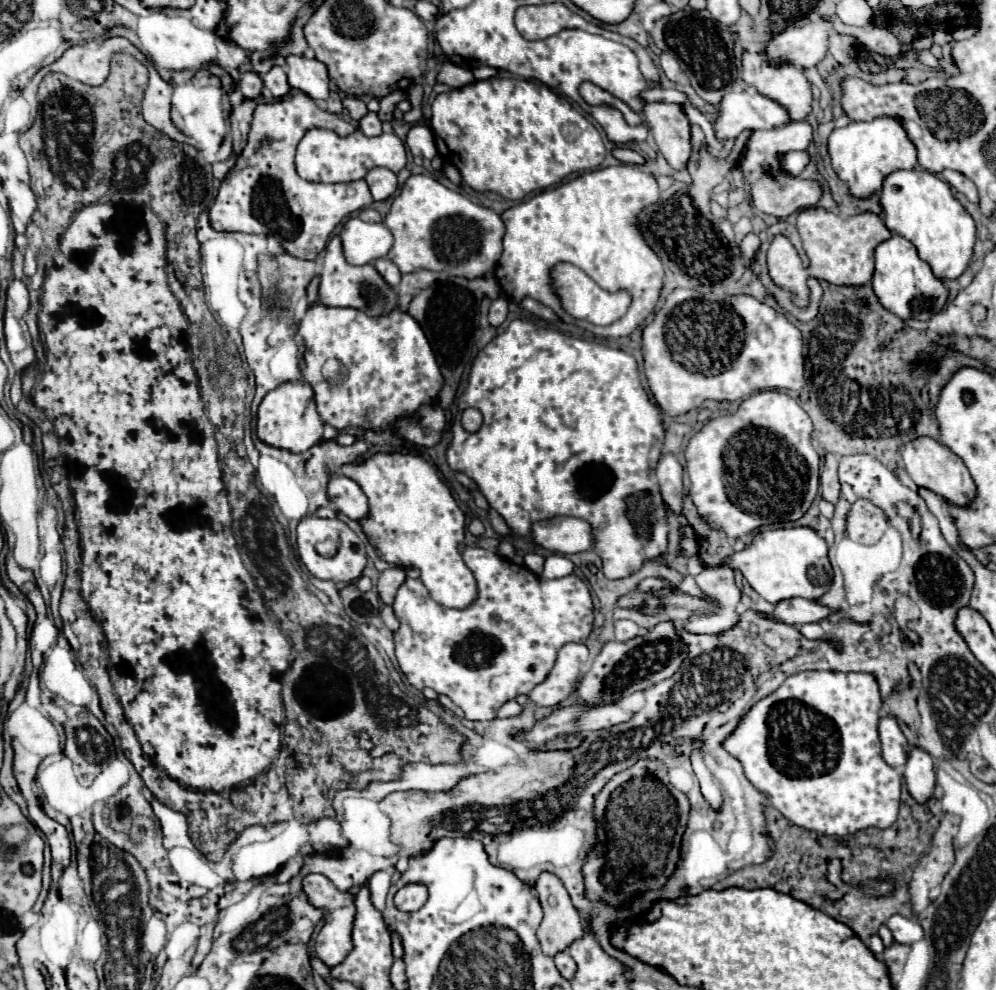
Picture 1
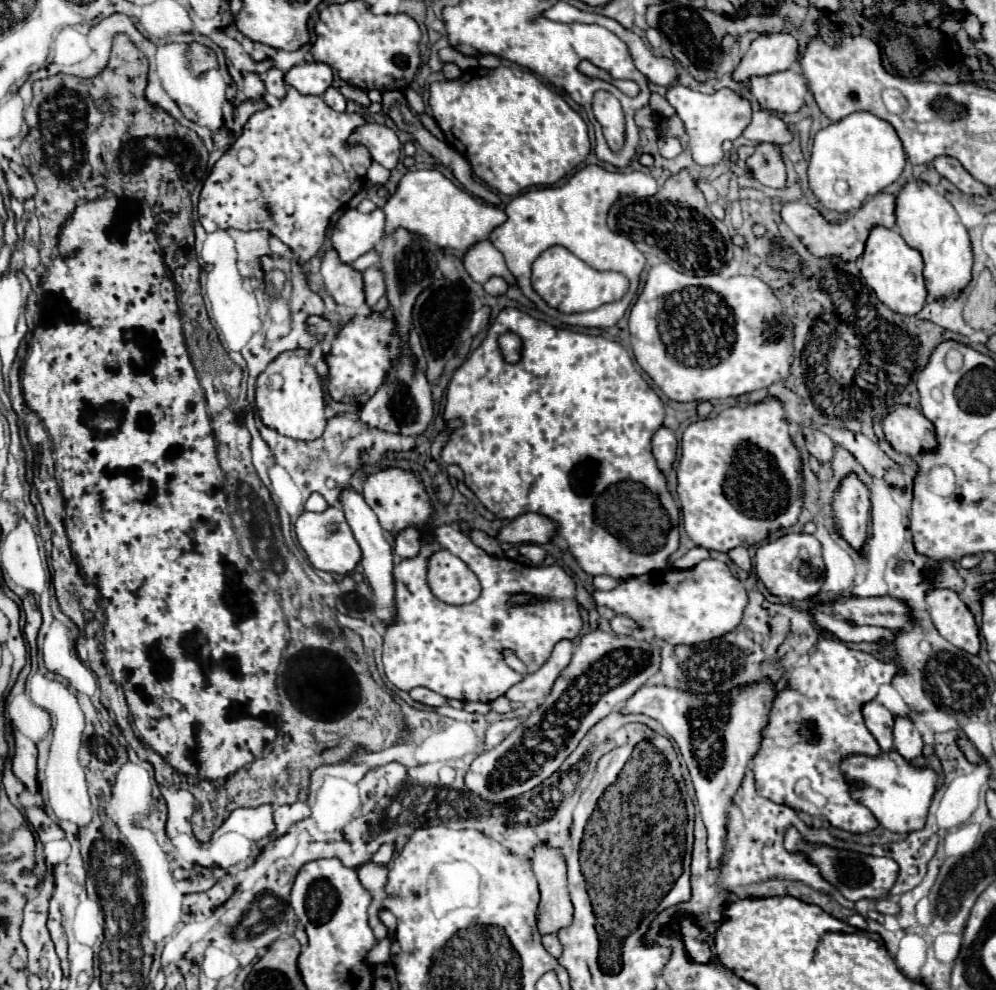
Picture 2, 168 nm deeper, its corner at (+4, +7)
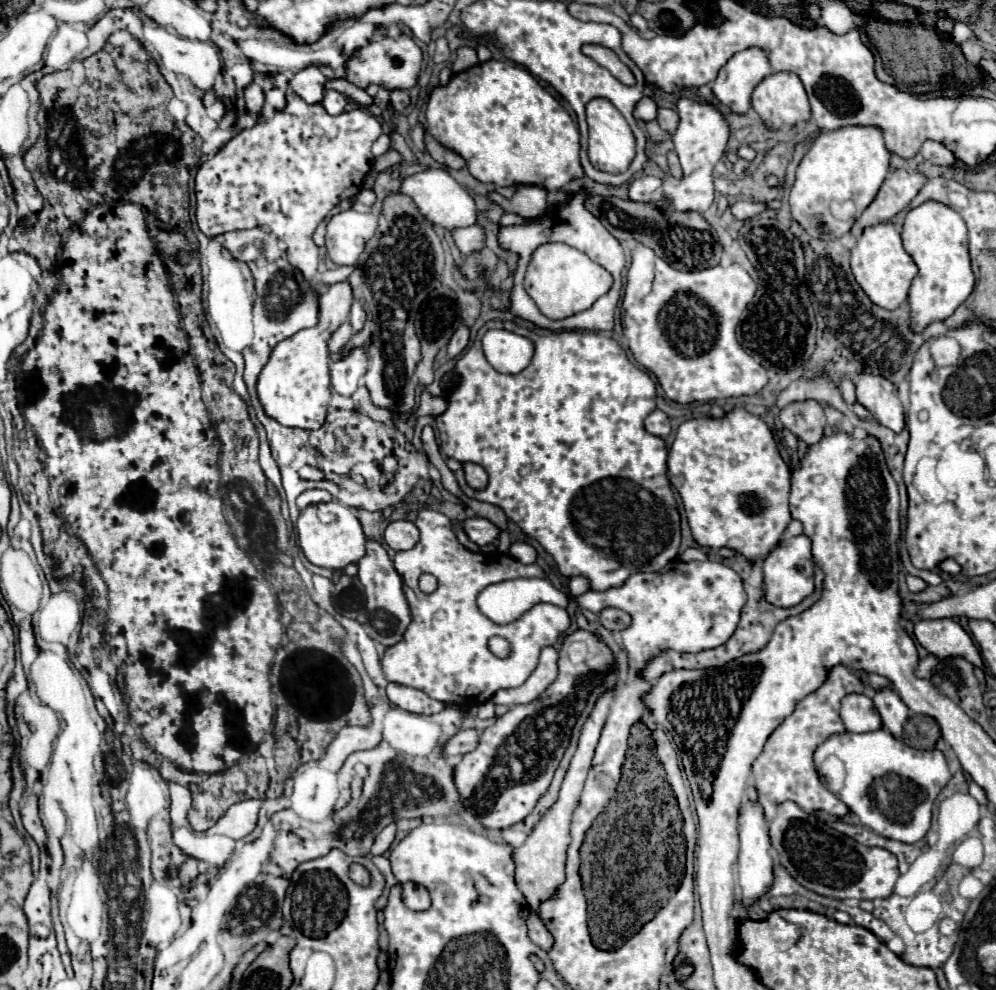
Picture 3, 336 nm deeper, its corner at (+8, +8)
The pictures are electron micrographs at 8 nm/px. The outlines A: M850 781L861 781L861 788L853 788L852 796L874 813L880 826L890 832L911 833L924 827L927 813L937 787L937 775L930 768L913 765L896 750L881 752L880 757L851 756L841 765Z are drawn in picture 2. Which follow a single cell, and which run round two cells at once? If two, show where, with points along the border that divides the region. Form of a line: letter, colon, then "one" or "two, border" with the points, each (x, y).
A: one

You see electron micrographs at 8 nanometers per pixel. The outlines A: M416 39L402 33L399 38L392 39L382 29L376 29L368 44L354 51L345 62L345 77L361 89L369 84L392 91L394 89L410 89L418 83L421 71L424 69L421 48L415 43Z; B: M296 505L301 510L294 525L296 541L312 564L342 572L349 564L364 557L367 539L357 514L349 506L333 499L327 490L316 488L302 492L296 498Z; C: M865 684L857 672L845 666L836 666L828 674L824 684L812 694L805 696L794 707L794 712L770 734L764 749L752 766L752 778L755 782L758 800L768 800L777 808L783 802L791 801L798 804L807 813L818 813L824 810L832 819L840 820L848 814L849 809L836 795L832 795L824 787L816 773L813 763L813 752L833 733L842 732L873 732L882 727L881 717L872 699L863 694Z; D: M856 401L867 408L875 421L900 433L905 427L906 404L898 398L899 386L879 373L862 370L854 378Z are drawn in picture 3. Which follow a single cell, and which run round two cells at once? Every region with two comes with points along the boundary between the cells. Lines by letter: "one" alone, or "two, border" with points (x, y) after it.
A: one
B: two, border (333, 499), (308, 505), (301, 511)
C: two, border (862, 693), (848, 693), (840, 701), (838, 713), (846, 731)
D: one

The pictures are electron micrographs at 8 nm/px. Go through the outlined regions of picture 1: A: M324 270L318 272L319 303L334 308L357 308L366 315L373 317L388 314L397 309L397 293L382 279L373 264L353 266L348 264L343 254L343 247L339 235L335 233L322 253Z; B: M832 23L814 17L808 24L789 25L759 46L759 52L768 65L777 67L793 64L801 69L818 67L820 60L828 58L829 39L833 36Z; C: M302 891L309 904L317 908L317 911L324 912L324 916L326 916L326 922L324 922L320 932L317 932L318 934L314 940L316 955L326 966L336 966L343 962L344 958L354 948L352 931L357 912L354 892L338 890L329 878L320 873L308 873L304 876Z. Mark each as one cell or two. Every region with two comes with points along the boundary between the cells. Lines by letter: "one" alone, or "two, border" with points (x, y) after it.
A: one
B: one
C: one

